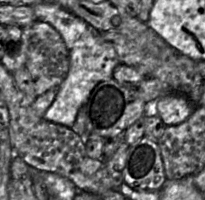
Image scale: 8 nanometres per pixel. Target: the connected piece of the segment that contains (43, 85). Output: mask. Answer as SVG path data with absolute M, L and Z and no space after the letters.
M36 21L23 29L27 46L25 67L38 97L65 80L70 68L69 51L60 33L49 23Z

